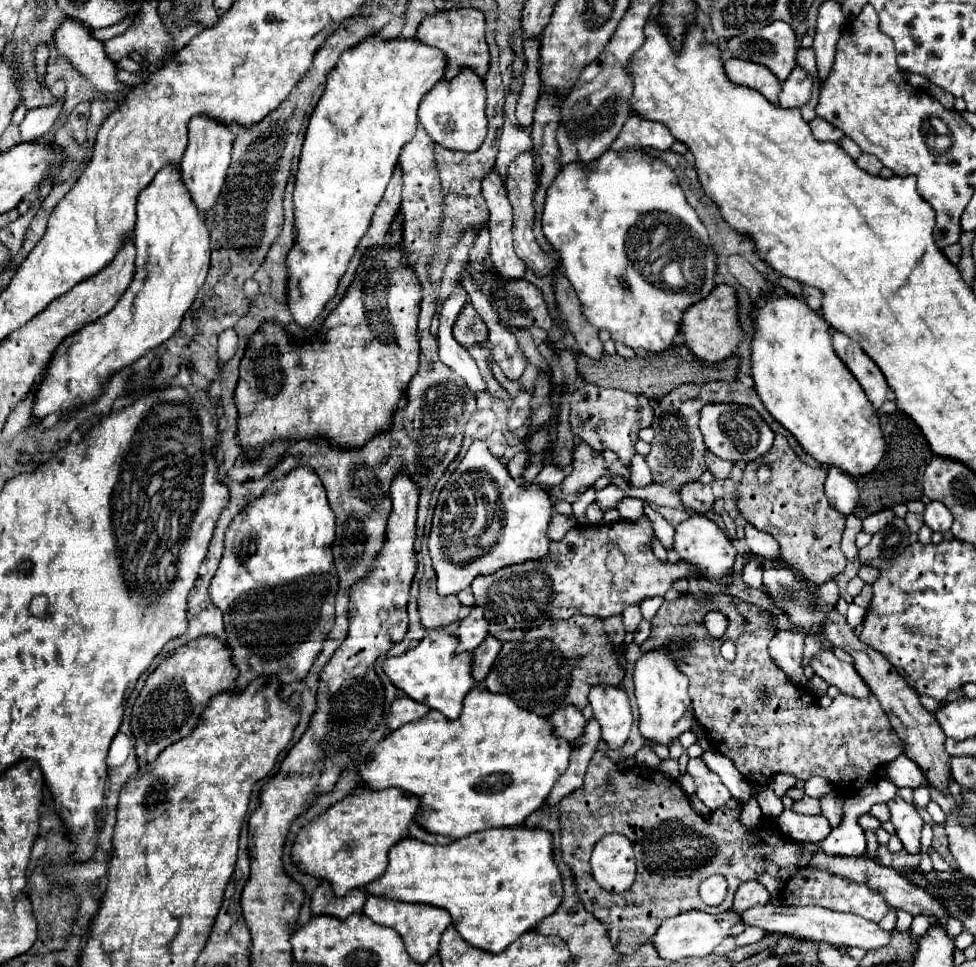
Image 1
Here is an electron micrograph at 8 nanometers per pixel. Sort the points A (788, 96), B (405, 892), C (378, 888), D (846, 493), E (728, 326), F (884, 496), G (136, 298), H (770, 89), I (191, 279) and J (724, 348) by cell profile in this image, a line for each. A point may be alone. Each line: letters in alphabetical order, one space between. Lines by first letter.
A
B C
D
E J
F
G I
H

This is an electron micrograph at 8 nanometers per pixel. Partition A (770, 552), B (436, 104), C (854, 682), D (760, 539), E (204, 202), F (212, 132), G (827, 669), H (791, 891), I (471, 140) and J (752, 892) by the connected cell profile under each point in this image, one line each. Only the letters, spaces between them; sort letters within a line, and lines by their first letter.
A D
B I
C G
E F
H
J

